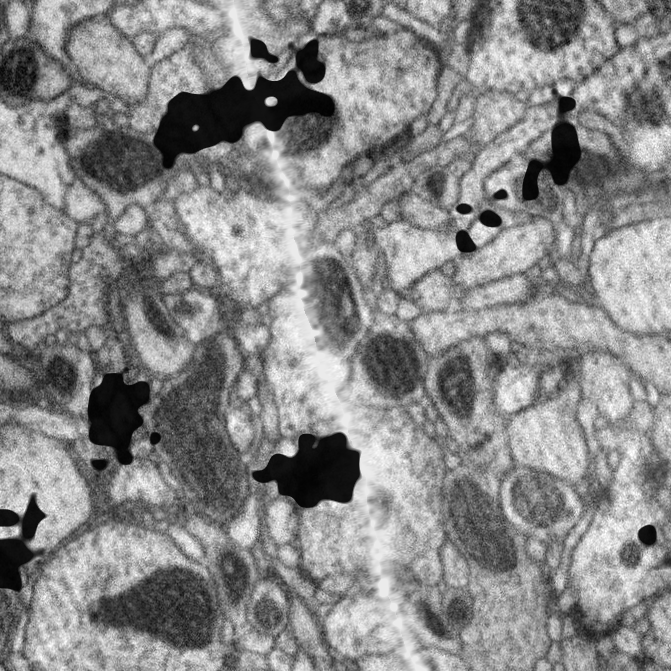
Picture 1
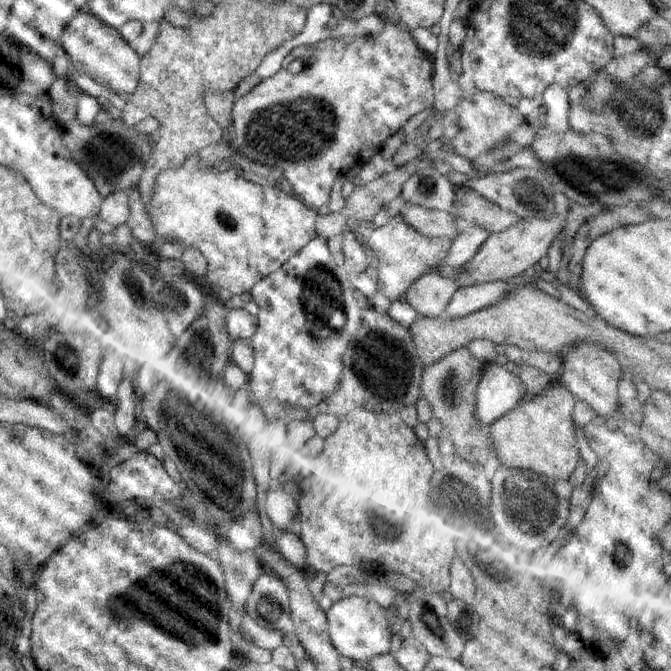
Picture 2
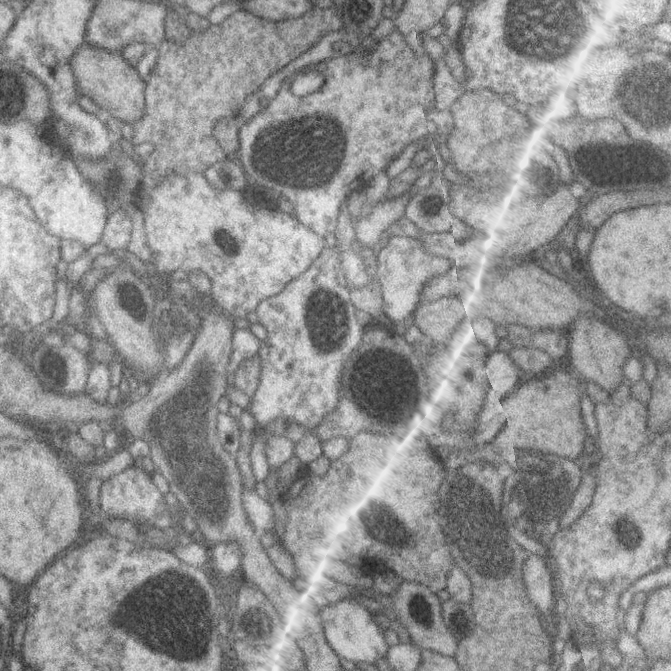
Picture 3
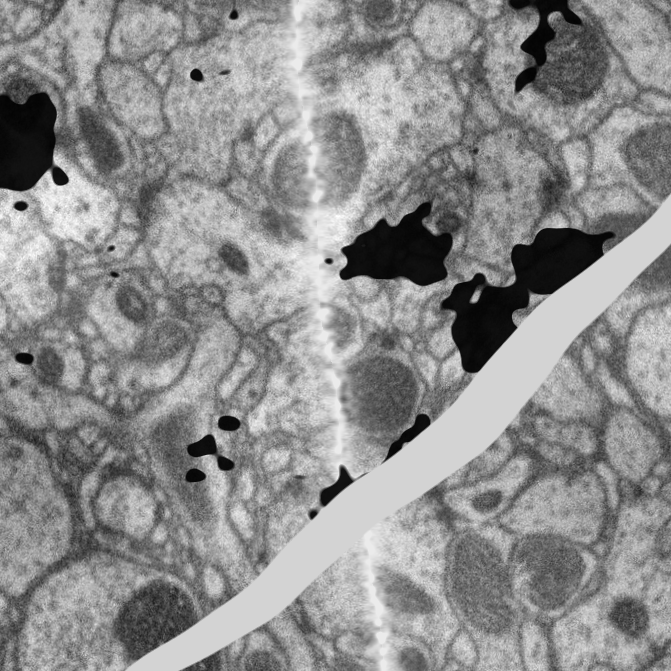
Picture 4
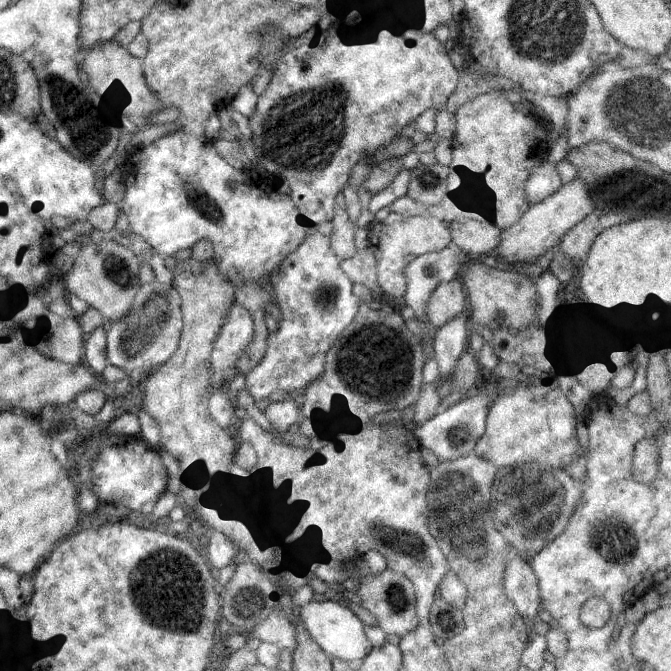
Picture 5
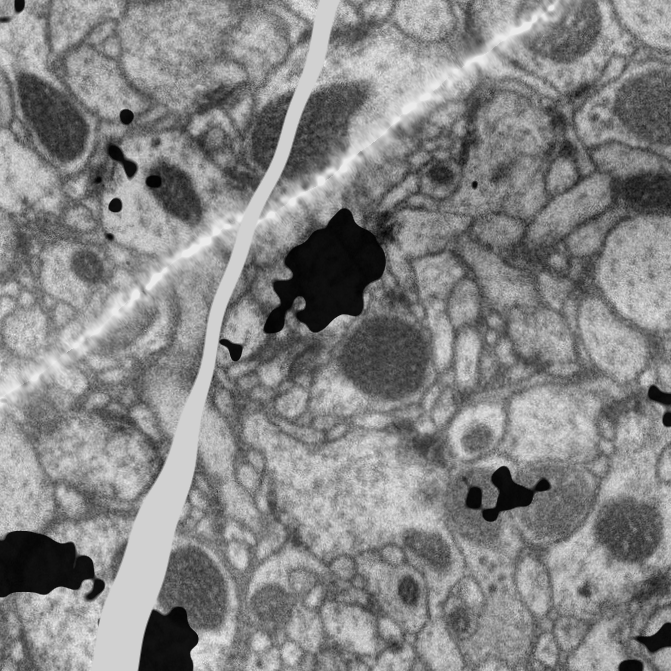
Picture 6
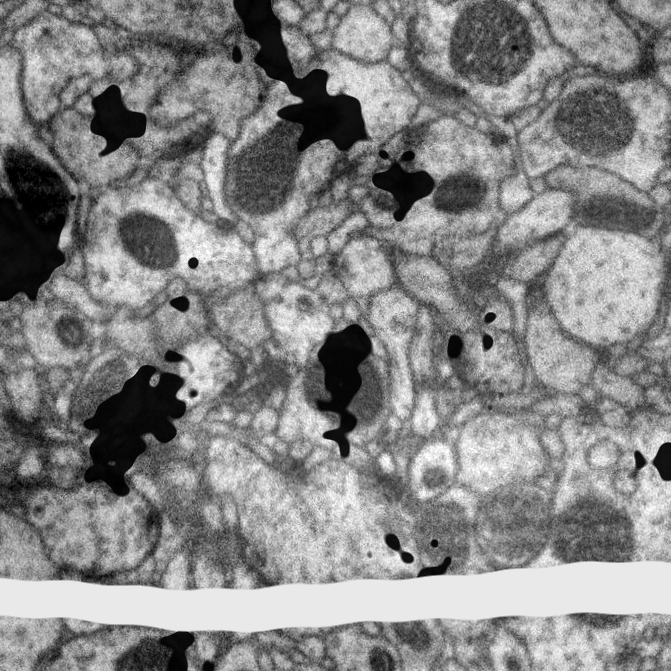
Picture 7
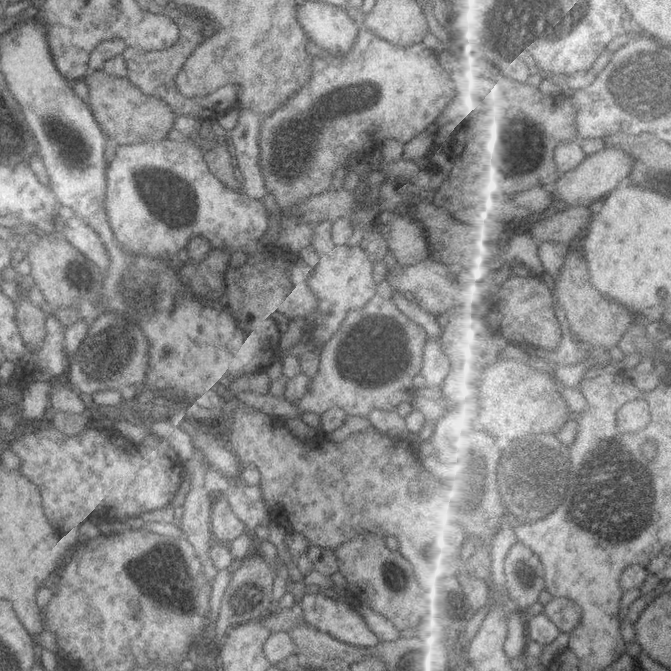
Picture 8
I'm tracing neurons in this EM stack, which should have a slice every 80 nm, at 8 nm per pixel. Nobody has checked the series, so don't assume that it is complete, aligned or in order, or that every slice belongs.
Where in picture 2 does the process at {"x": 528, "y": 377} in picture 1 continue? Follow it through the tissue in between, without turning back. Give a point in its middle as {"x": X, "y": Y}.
{"x": 499, "y": 392}

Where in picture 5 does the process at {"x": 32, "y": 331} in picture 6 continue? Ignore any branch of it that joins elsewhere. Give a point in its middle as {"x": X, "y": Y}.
{"x": 61, "y": 339}

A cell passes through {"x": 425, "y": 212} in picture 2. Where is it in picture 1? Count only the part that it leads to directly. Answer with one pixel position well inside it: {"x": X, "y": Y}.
{"x": 416, "y": 210}

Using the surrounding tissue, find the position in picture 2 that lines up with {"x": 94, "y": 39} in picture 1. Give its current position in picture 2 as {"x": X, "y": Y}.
{"x": 84, "y": 27}

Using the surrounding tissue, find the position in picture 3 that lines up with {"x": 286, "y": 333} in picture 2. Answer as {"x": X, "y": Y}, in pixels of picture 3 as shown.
{"x": 292, "y": 356}

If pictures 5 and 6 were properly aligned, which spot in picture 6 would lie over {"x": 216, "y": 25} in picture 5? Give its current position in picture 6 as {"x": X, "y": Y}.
{"x": 201, "y": 28}

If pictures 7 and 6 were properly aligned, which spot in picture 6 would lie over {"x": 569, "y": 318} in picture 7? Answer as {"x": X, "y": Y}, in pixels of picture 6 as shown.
{"x": 617, "y": 299}

